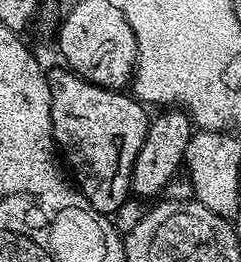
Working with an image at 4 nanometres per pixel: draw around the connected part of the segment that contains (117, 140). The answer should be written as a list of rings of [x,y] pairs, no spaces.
[[[57,66],[49,68],[48,71],[55,148],[60,152],[68,171],[68,166],[70,166],[69,174],[78,190],[90,203],[90,208],[99,211],[104,216],[113,216],[113,211],[118,211],[125,205],[126,195],[131,194],[130,174],[134,168],[136,153],[140,153],[140,145],[144,145],[148,126],[147,108],[133,94],[127,93],[125,90],[89,83],[87,79],[75,75],[65,66]]]

